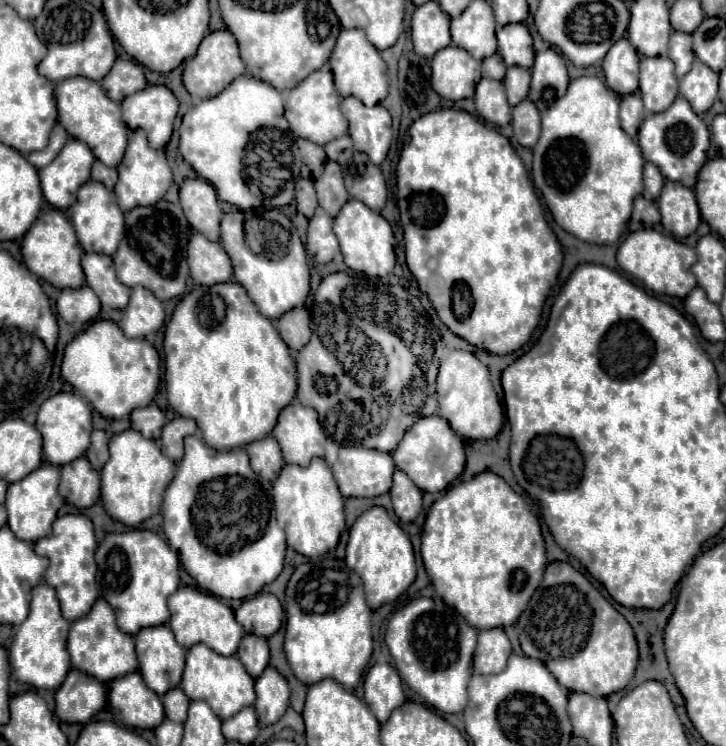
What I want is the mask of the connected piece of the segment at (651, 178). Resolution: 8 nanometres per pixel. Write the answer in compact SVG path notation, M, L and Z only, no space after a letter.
M646 163L644 165L644 197L648 197L650 201L656 201L660 197L660 189L664 187L664 177L658 171L656 165Z

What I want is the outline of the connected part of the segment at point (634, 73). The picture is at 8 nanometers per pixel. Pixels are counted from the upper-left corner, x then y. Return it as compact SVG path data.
M626 37L616 41L602 61L606 83L618 95L628 95L638 91L638 53L632 49Z

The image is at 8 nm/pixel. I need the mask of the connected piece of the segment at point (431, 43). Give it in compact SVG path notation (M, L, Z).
M436 1L416 7L412 15L412 43L420 57L434 57L450 45L450 17Z

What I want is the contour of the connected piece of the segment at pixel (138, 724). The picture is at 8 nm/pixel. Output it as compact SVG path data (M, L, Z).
M138 671L112 681L108 701L118 719L122 719L122 723L128 727L154 729L160 725L160 721L164 721L160 697L144 685Z

